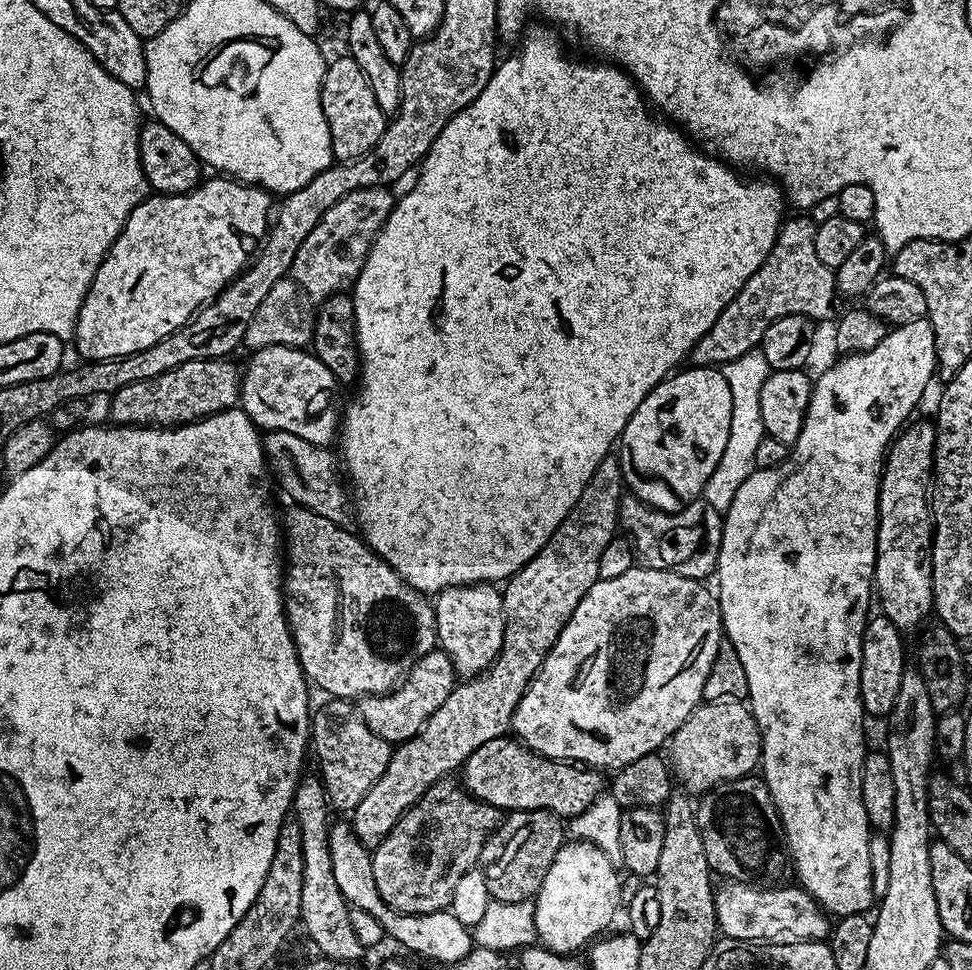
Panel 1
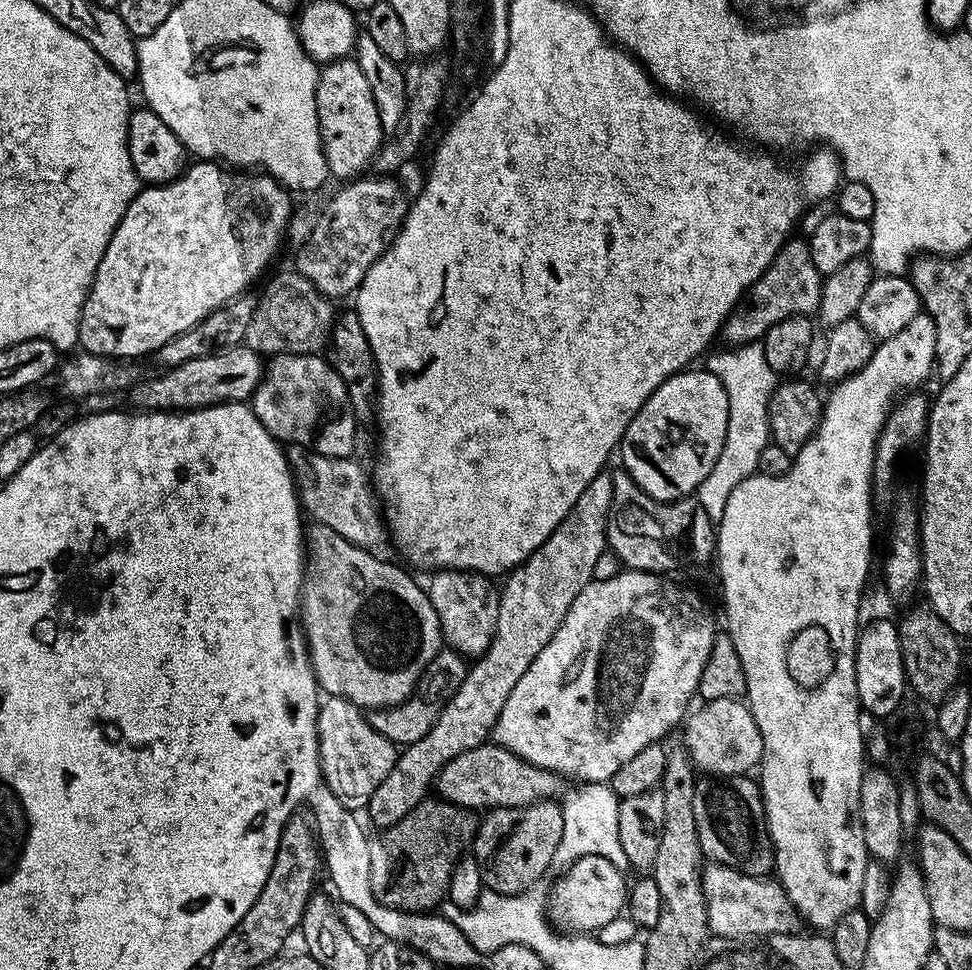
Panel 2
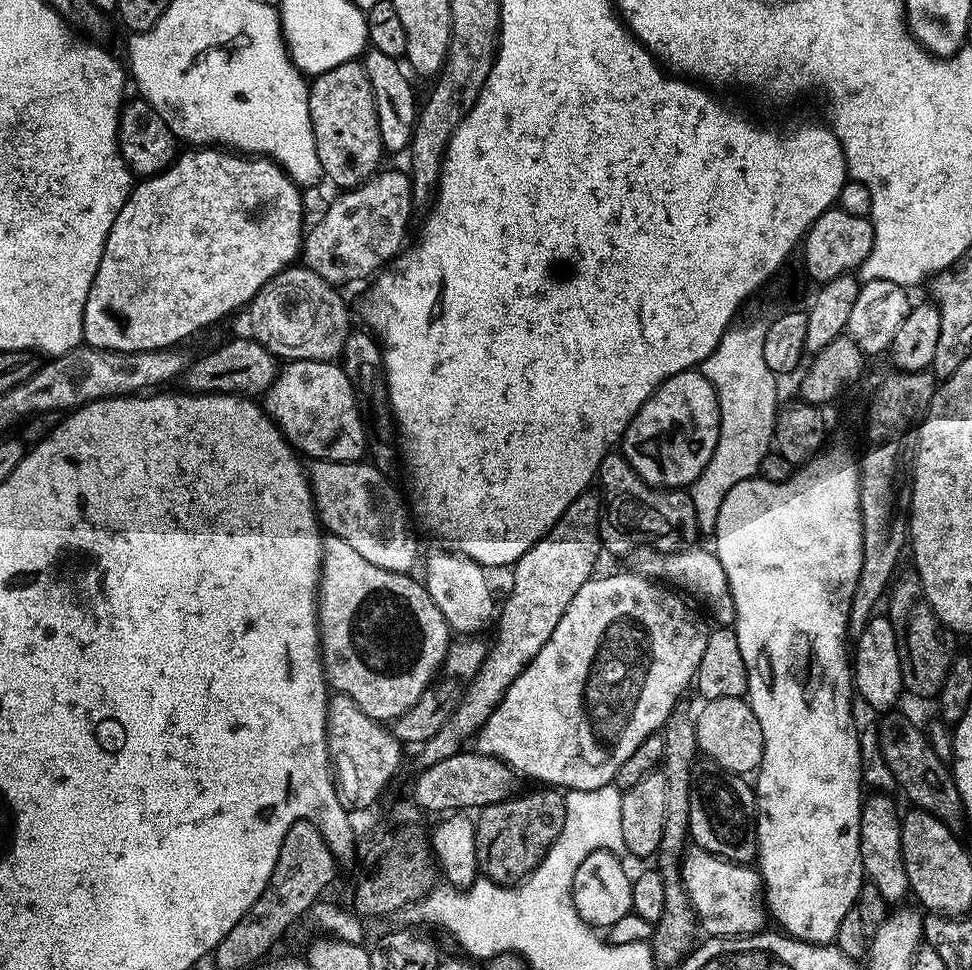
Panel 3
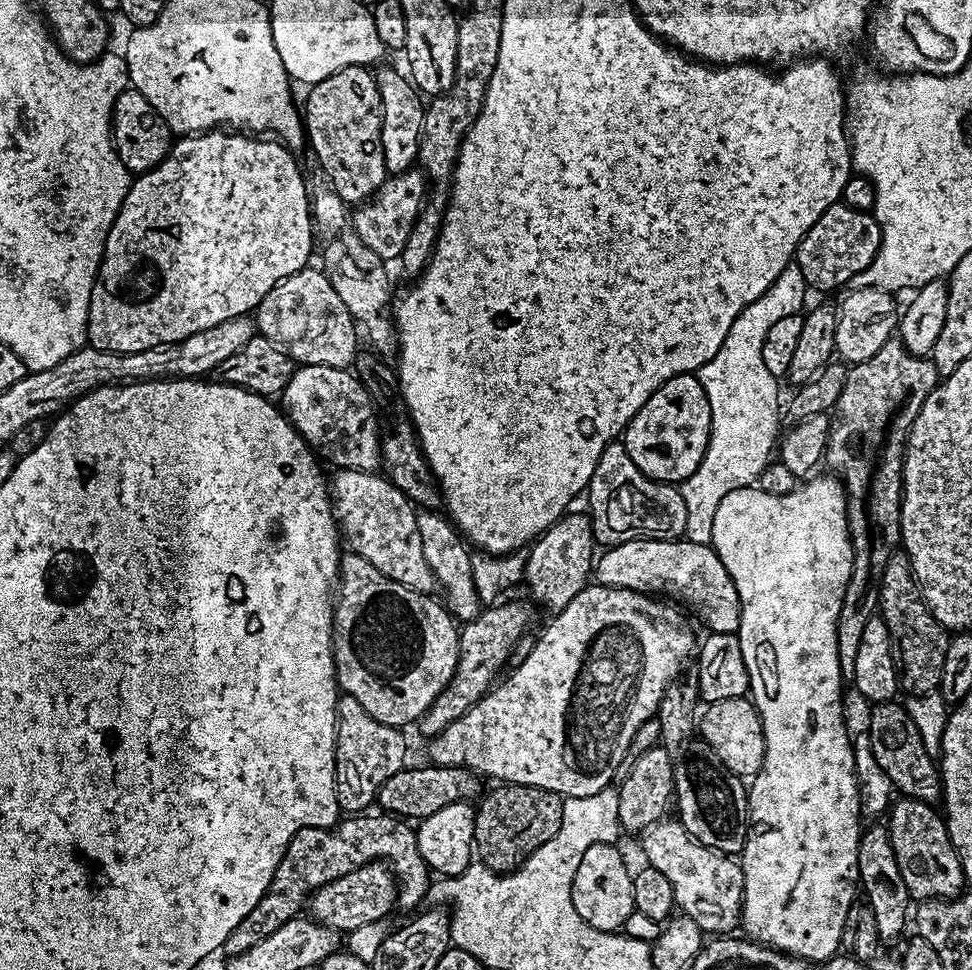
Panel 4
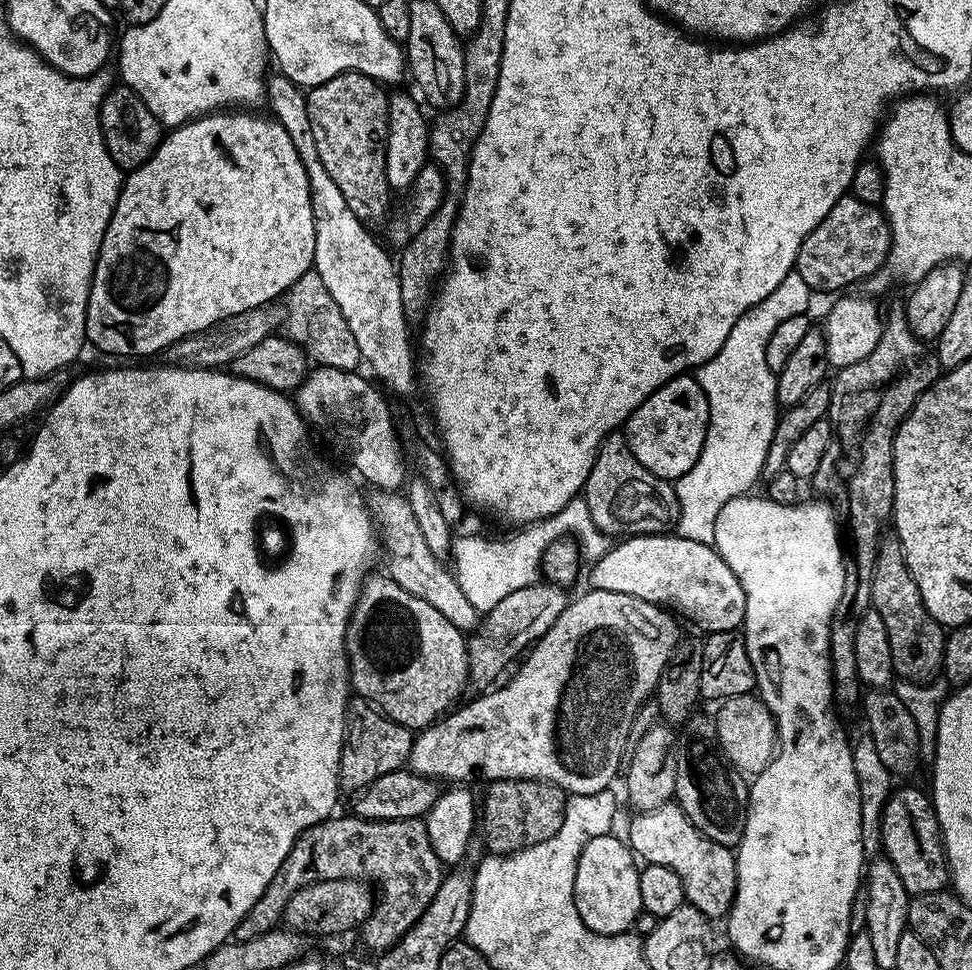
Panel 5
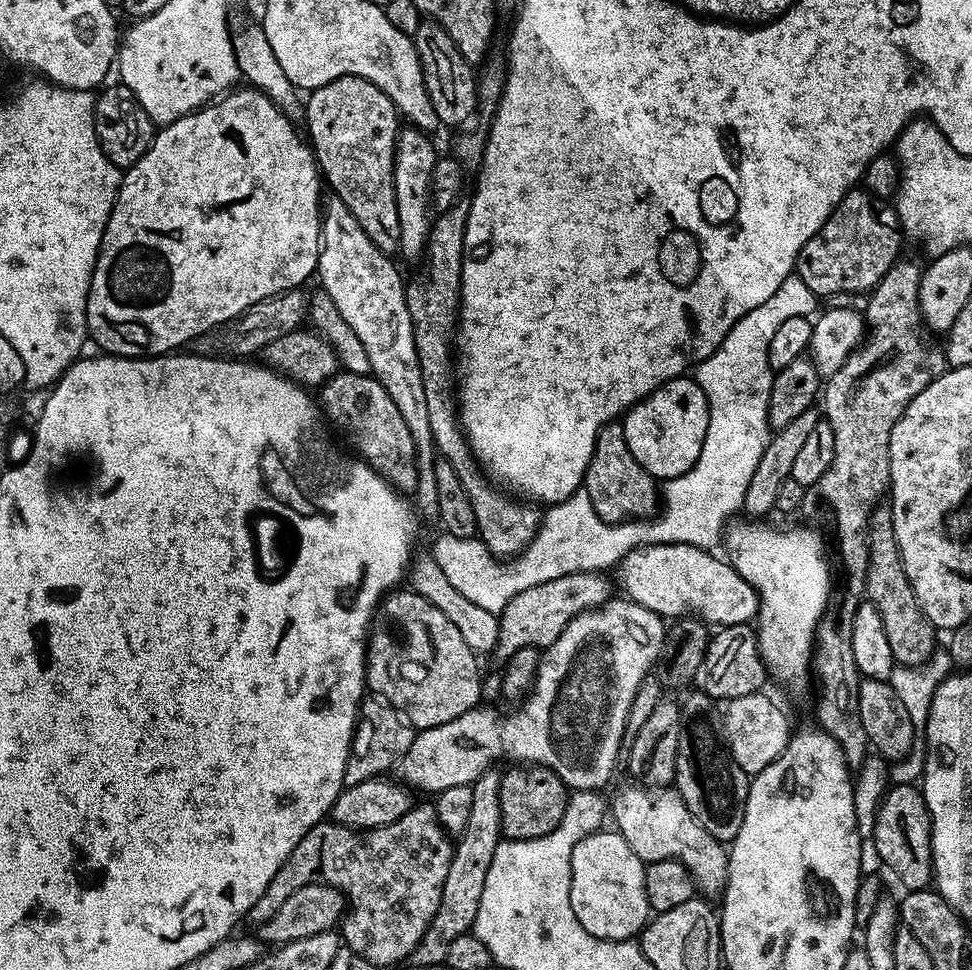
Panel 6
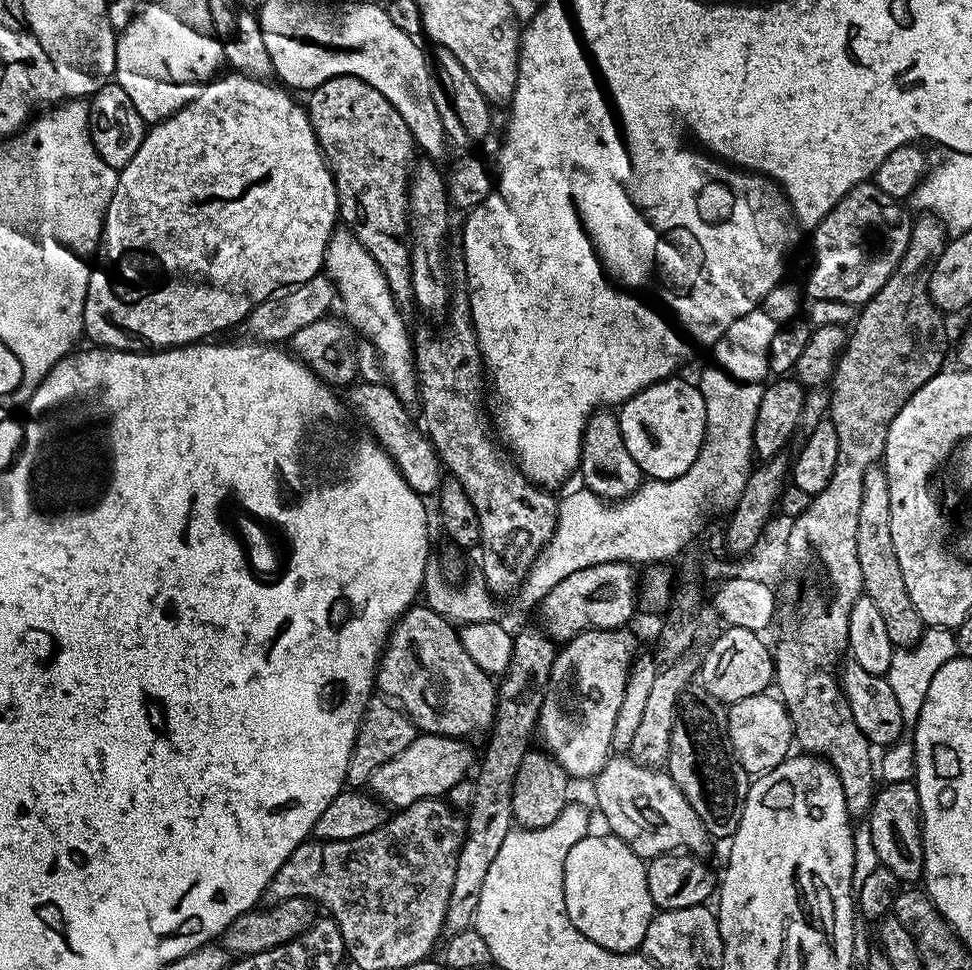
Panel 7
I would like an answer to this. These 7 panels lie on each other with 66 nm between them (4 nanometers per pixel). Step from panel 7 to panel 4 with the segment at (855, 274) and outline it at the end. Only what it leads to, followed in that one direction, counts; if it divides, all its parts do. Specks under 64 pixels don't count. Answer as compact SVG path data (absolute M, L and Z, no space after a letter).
M837 202L831 204L824 211L822 218L818 218L818 222L814 222L814 226L810 226L810 230L796 248L794 262L802 270L802 278L806 278L809 289L821 288L822 291L828 292L831 288L841 287L843 289L850 282L850 278L854 278L854 274L862 274L862 270L866 270L866 266L870 266L870 262L874 262L879 249L880 227L875 215L872 212L854 210L849 204Z

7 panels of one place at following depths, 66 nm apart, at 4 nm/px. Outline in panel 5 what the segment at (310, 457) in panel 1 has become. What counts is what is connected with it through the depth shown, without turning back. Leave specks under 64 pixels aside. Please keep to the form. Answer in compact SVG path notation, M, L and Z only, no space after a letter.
M379 490L371 494L373 496L367 497L366 504L373 516L381 545L383 549L384 546L386 548L387 575L402 589L424 602L429 602L443 617L454 623L456 629L465 634L475 631L479 627L480 613L467 601L466 594L462 593L451 569L430 551L420 527L416 524L407 495Z

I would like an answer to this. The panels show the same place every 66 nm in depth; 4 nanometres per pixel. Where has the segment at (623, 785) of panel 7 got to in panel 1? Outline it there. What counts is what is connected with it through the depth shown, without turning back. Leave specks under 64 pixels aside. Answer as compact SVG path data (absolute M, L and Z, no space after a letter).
M724 882L715 889L716 926L721 937L730 940L759 940L766 944L827 941L830 916L808 891L799 886L757 886Z

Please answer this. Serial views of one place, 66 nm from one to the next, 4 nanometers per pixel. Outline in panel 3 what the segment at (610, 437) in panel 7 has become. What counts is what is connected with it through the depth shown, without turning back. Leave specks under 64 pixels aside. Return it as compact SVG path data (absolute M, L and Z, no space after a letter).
M609 451L600 464L598 473L598 489L601 497L612 496L612 501L607 501L606 510L600 513L600 543L603 551L612 556L631 557L637 548L656 548L659 552L676 552L697 543L698 529L694 502L687 491L674 488L655 488L647 484L639 474L630 466L628 459L619 451Z

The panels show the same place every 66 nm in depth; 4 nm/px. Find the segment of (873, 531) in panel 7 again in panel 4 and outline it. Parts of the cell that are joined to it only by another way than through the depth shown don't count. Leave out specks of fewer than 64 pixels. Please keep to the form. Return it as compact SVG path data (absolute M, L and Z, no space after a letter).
M893 551L884 563L878 614L886 622L886 630L890 630L892 657L900 673L901 689L909 697L937 691L942 682L942 666L945 665L950 632L940 625L928 609L928 603L916 582L916 575L912 573L912 563L903 551Z

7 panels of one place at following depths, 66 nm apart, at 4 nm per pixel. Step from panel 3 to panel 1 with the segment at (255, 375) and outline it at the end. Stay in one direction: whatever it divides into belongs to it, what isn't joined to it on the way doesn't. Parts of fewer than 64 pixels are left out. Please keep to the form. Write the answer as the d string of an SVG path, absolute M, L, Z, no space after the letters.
M228 358L218 360L191 360L158 374L158 378L146 378L142 382L130 382L122 390L111 393L112 420L116 426L175 426L193 424L195 420L205 420L240 402L239 367L232 365Z

